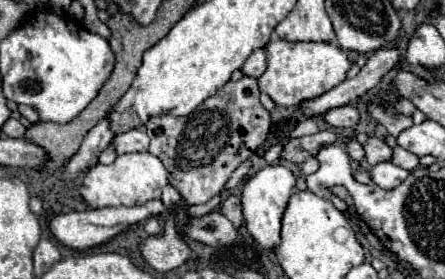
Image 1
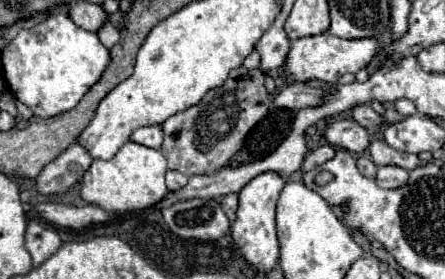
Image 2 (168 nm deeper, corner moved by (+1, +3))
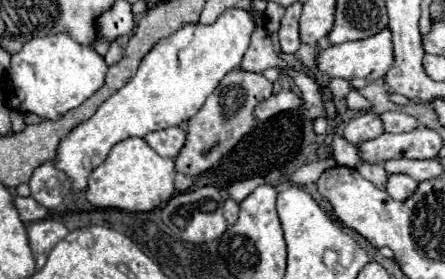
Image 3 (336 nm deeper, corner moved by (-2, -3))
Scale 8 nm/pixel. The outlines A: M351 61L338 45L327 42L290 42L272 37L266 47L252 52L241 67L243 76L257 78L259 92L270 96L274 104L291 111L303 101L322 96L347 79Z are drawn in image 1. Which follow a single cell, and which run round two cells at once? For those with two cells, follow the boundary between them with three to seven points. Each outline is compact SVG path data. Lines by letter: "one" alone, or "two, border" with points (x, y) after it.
A: two, border (265, 47), (265, 70), (257, 79)

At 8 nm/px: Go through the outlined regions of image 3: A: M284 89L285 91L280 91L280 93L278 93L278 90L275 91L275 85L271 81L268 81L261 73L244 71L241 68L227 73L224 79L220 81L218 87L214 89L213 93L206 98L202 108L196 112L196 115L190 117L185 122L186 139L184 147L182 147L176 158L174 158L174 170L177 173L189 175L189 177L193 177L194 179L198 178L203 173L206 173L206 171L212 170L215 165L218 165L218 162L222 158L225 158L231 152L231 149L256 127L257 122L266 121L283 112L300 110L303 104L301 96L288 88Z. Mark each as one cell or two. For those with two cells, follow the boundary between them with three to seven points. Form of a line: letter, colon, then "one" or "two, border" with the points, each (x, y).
A: two, border (274, 90), (268, 98), (255, 108), (254, 113), (257, 121)

